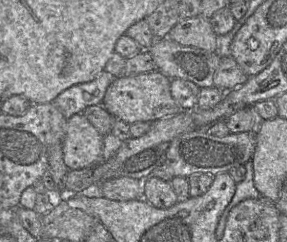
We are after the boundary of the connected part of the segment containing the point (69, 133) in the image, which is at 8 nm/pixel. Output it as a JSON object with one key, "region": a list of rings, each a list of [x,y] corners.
{"region":[[[82,113],[67,119],[62,151],[68,170],[88,168],[103,162],[103,138]]]}

